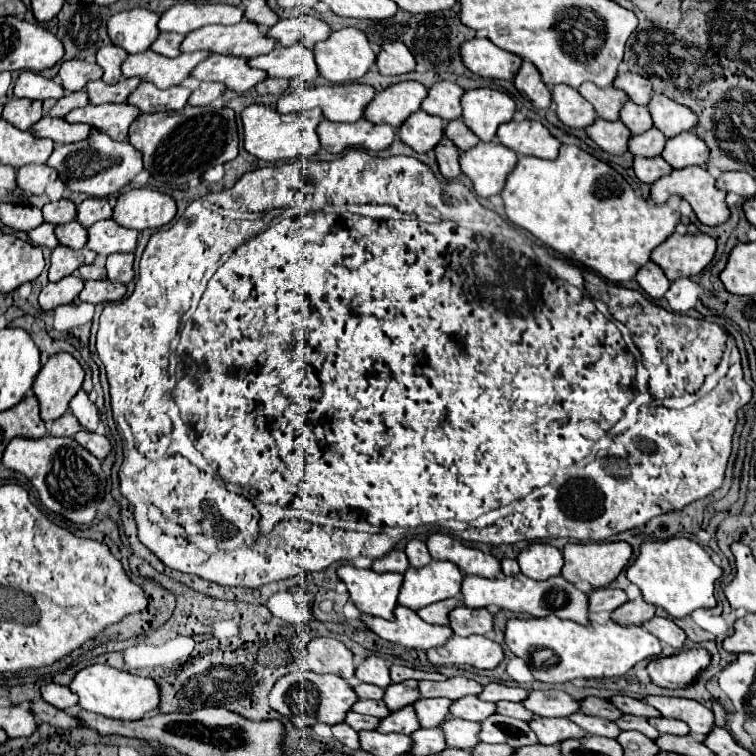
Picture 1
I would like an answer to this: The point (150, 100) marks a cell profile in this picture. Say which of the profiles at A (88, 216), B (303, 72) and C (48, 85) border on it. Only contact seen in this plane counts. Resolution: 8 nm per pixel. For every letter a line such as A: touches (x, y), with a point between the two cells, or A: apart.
A: apart
B: apart
C: apart

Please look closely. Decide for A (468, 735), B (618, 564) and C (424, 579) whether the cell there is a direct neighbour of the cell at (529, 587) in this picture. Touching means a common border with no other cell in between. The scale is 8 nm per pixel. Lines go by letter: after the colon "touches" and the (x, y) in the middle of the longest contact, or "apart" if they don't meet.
A: apart
B: touches (567, 579)
C: touches (460, 587)

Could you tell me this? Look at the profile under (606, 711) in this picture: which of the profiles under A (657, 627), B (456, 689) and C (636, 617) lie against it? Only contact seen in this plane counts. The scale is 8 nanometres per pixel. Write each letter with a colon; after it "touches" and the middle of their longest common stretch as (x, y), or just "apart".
A: apart
B: apart
C: apart

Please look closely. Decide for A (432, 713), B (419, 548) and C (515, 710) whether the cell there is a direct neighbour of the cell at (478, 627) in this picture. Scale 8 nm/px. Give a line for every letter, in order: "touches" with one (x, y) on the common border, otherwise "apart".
A: apart
B: apart
C: apart

